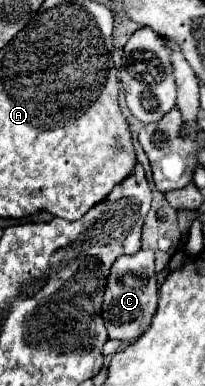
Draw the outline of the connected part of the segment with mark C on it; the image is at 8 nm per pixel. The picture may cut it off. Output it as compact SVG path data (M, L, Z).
M138 250L130 256L120 256L106 278L104 288L104 302L102 302L102 318L108 328L110 340L132 342L140 338L152 322L158 306L158 282L154 272L154 252L152 250Z

